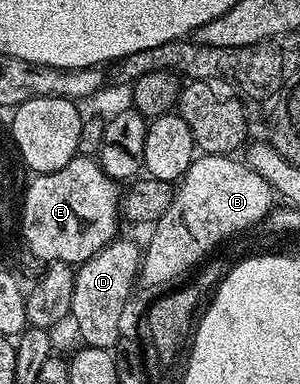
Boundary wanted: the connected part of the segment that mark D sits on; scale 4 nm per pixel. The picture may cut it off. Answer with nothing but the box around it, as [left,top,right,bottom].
[70,237,141,348]

